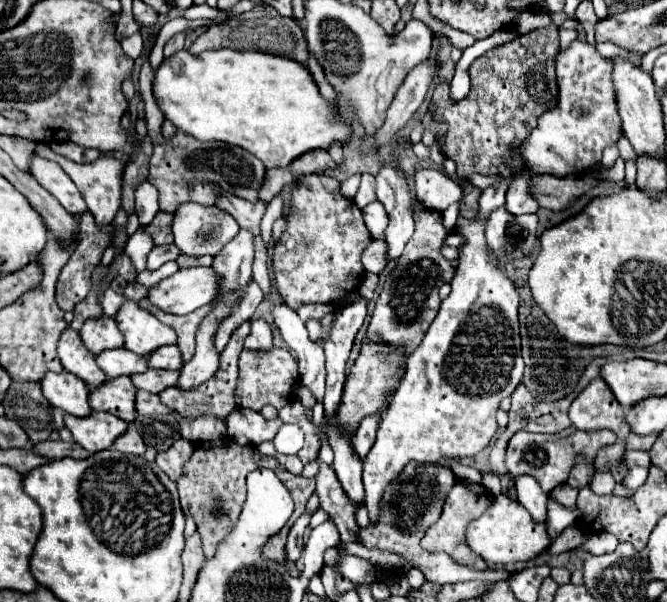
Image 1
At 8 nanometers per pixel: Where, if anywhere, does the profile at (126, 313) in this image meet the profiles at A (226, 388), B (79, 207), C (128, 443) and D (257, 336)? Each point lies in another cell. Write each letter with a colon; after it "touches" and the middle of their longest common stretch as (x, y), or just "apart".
A: apart
B: apart
C: apart
D: apart

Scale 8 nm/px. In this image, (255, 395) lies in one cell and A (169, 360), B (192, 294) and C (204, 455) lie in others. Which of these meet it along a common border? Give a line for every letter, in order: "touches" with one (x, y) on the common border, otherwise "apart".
A: apart
B: apart
C: apart

